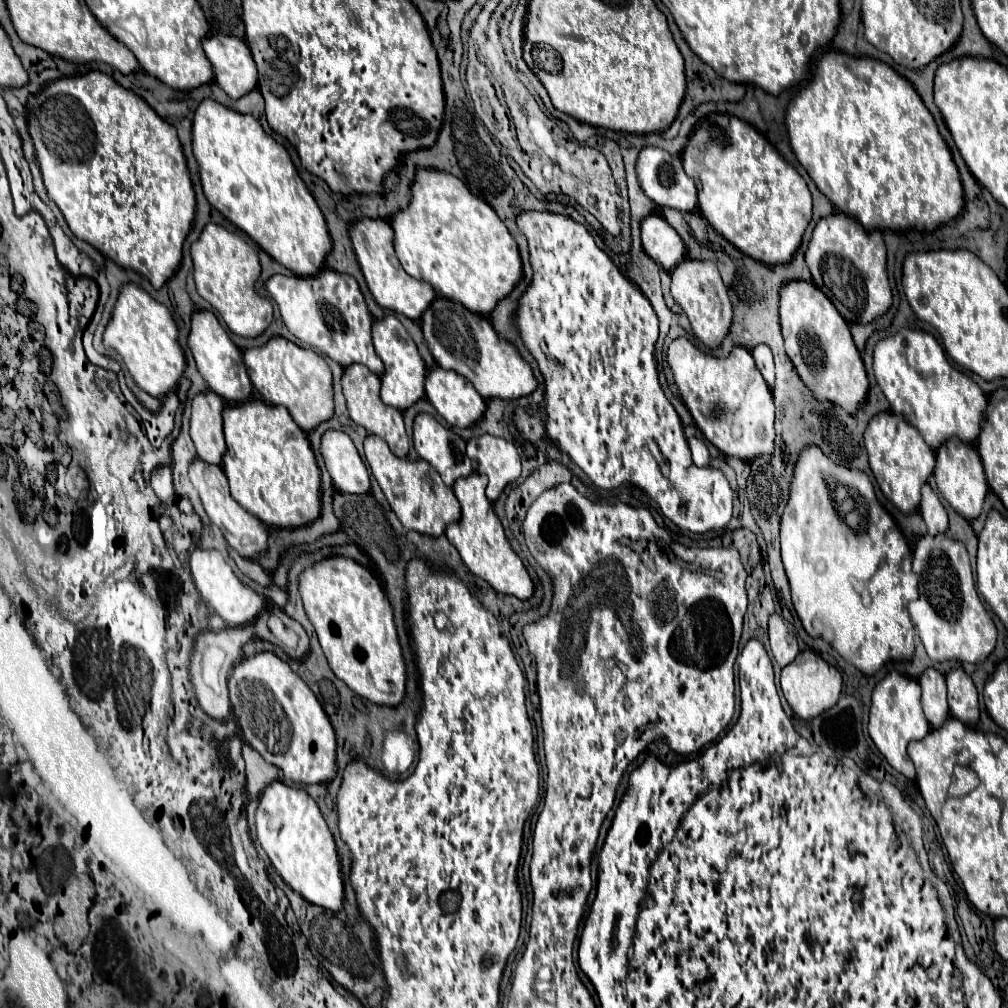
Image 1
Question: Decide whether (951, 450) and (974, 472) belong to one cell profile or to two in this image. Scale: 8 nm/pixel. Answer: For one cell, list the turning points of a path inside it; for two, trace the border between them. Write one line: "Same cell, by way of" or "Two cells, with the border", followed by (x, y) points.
Same cell, by way of (966, 458)

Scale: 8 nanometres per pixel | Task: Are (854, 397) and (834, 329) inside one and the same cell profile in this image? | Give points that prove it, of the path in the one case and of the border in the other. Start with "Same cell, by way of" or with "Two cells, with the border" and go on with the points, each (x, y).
Same cell, by way of (837, 365)

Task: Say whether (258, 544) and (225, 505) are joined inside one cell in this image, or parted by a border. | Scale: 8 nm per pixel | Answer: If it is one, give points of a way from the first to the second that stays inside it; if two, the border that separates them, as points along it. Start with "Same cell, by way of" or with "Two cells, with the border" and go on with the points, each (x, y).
Same cell, by way of (246, 528)

